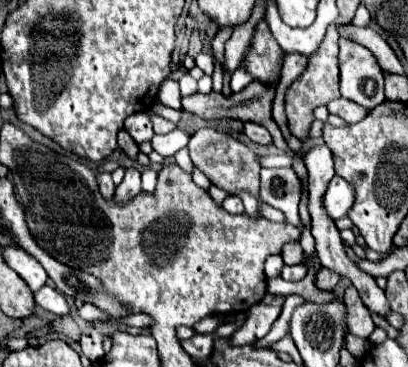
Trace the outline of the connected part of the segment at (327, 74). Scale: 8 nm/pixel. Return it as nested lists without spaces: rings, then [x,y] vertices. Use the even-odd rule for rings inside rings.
[[[330,25],[328,27],[328,33],[320,45],[320,49],[308,59],[308,67],[306,67],[306,73],[302,77],[298,77],[288,93],[286,93],[286,115],[288,115],[288,125],[290,125],[290,131],[292,135],[296,135],[298,139],[306,139],[308,137],[308,129],[314,121],[312,117],[312,111],[318,107],[318,105],[326,105],[328,101],[332,99],[338,99],[340,97],[340,91],[338,91],[338,29],[336,25]]]

